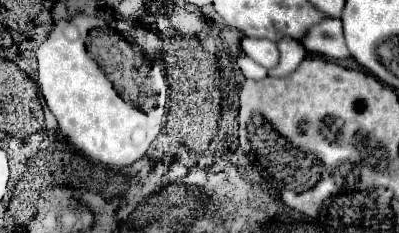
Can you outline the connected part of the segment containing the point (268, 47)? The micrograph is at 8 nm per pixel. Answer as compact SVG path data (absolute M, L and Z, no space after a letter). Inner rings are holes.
M244 37L242 39L242 49L248 57L252 57L256 63L264 65L266 69L272 69L278 65L278 47L274 41L270 39L252 39L252 37Z

